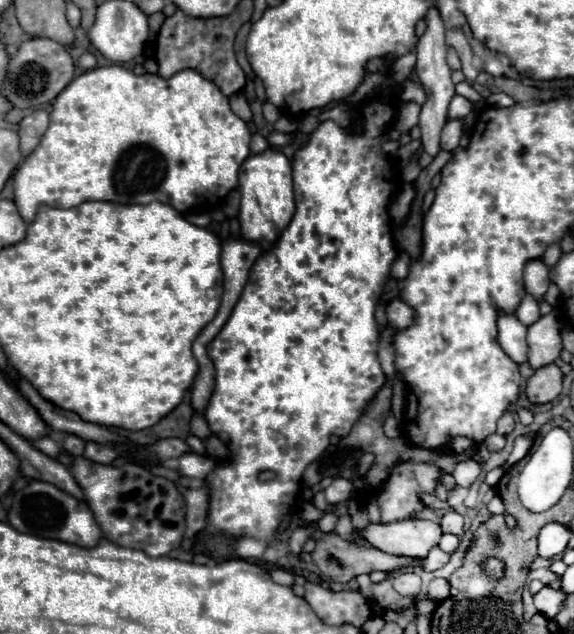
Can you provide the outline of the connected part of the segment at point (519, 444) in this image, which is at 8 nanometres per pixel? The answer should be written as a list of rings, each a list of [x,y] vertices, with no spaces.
[[[519,436],[519,438],[515,440],[515,446],[513,446],[511,456],[507,458],[507,466],[513,466],[513,464],[517,464],[521,458],[525,458],[525,456],[529,454],[529,448],[531,448],[531,440],[529,440],[527,436]]]

